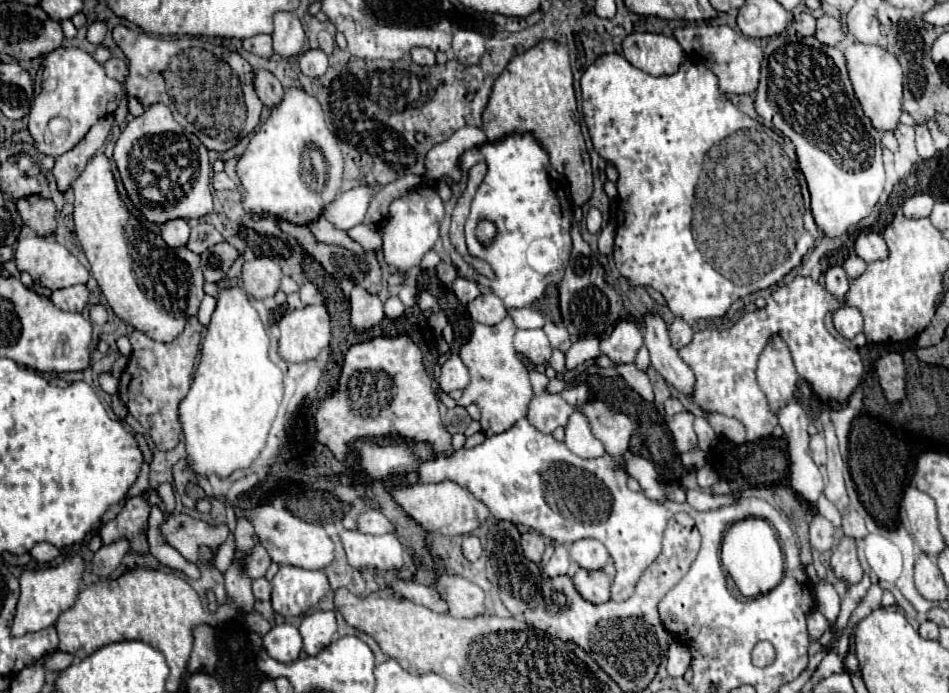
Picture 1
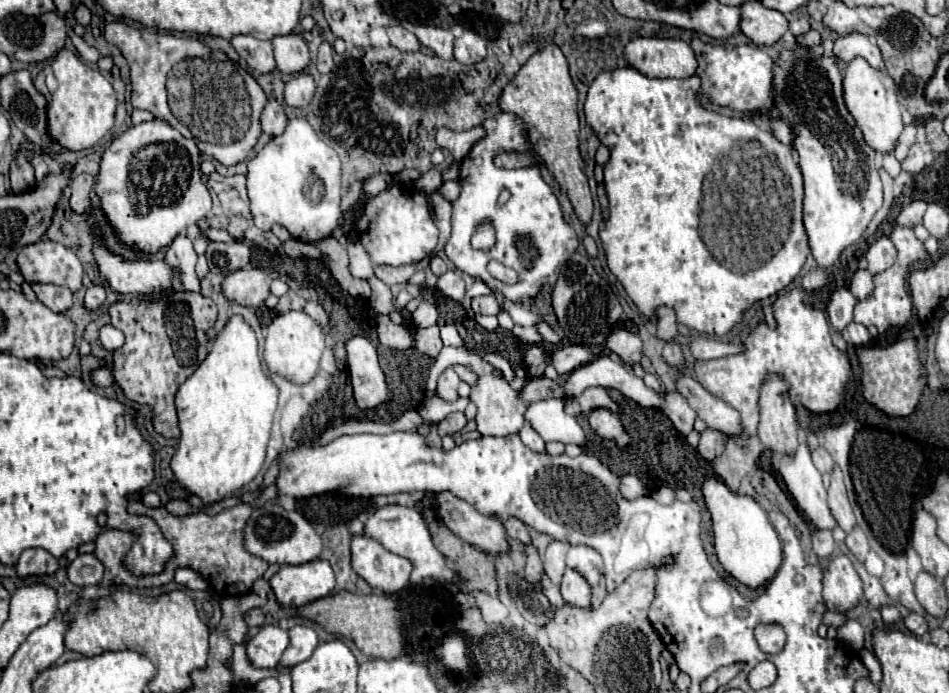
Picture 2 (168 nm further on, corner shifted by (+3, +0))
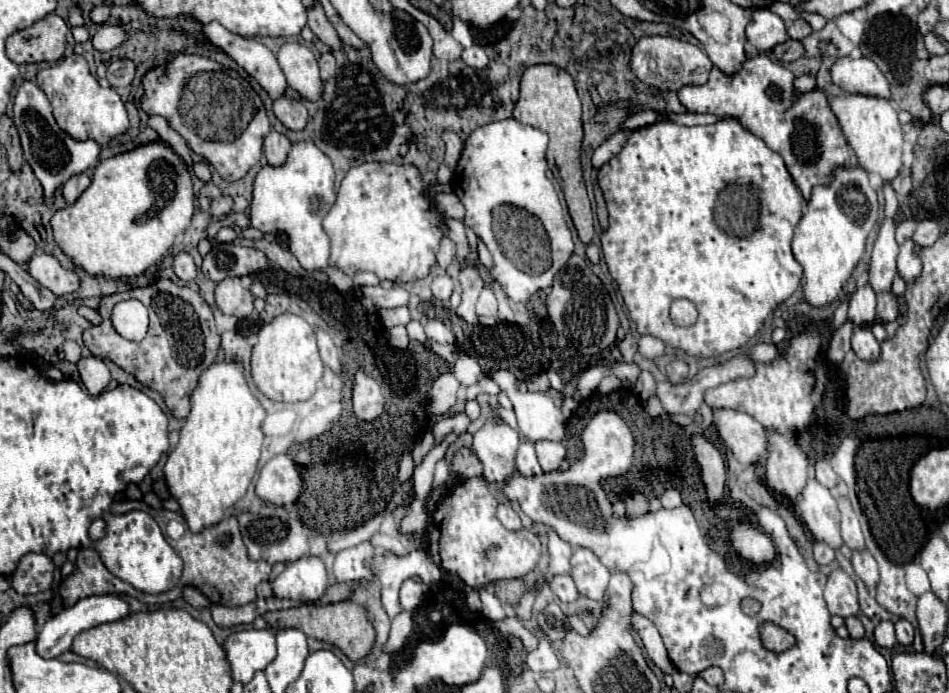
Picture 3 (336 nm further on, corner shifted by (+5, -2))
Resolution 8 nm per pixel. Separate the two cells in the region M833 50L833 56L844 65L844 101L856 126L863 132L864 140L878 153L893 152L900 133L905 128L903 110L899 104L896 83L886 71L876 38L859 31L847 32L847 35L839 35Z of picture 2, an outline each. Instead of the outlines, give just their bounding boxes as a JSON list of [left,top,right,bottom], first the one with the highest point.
[[833,31,885,68],[842,56,905,153]]

